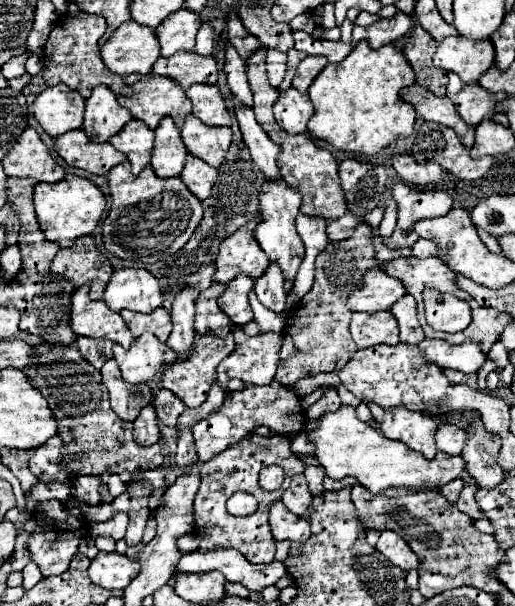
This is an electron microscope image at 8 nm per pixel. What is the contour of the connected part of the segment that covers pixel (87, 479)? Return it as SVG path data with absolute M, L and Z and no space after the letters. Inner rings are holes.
M83 475L73 485L73 497L87 505L97 505L101 501L101 487L103 487L103 477Z

